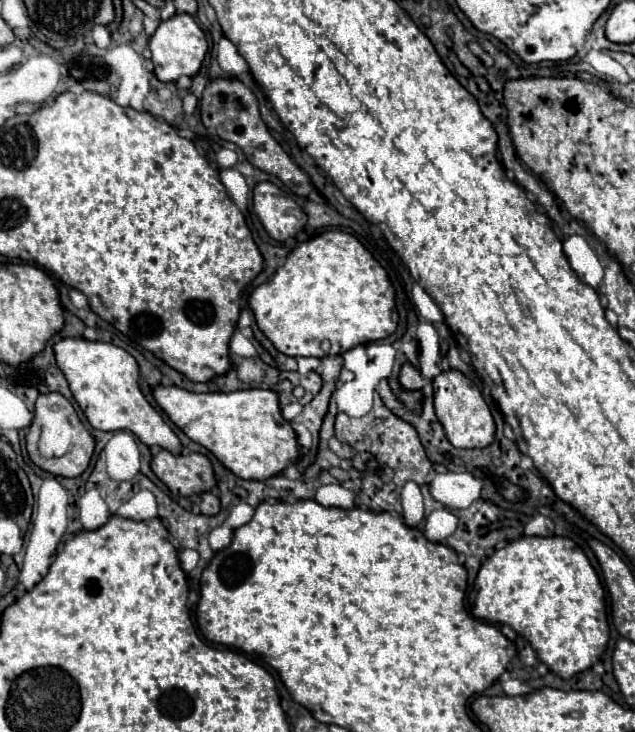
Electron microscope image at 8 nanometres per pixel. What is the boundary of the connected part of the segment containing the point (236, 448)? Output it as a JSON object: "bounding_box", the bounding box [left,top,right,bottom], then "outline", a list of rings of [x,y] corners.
{"bounding_box":[153,385,299,479],"outline":[[[175,385],[153,389],[157,405],[195,443],[209,449],[223,467],[241,479],[269,479],[299,457],[297,435],[283,419],[275,391],[245,389],[231,393],[191,393]]]}

